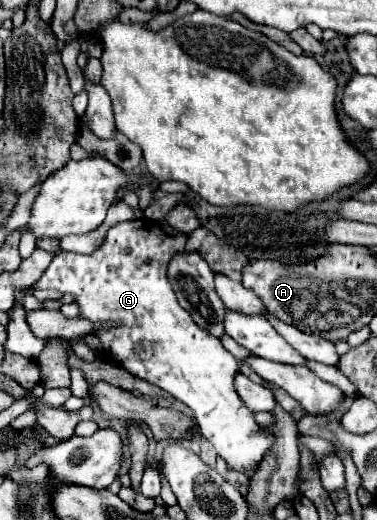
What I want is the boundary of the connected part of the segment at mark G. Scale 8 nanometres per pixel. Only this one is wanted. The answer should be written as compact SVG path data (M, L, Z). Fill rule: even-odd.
M143 219L135 223L119 223L109 229L105 243L91 255L71 251L57 253L41 279L35 281L29 289L53 289L61 295L73 293L75 303L79 305L79 319L99 325L93 333L101 341L103 361L121 365L135 377L147 379L149 383L171 393L177 401L185 403L193 411L203 437L211 441L217 455L223 457L237 471L247 473L263 459L263 455L271 447L271 435L261 431L261 427L253 419L253 411L249 411L235 393L233 377L239 371L237 359L221 345L217 337L213 337L193 321L193 317L177 303L177 297L167 281L167 261L171 259L171 253L175 253L175 249L185 247L185 239L187 235L165 235L155 221L149 221L149 225ZM103 323L111 323L111 327L105 329L101 327Z

